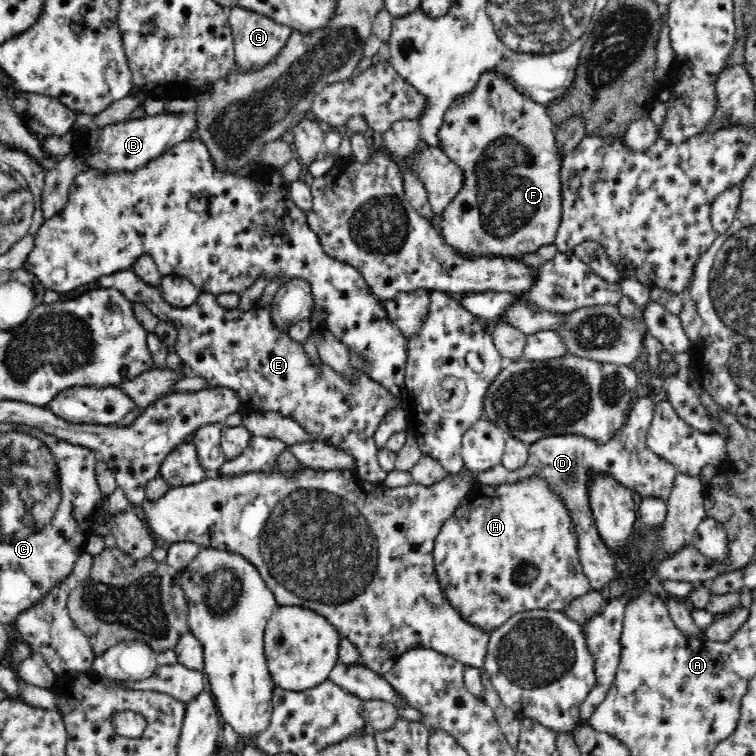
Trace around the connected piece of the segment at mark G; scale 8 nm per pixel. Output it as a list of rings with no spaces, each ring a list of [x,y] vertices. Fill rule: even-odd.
[[[240,6],[225,8],[234,37],[235,66],[242,71],[259,69],[267,65],[279,53],[279,50],[287,43],[292,28],[274,22],[270,17],[264,16],[252,10],[246,10]]]

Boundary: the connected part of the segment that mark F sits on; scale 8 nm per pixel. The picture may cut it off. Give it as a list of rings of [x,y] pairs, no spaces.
[[[485,70],[476,81],[476,86],[462,97],[455,98],[444,113],[442,124],[437,130],[437,139],[439,147],[456,166],[460,167],[463,174],[463,185],[458,194],[451,200],[450,205],[440,214],[442,222],[442,237],[444,243],[454,251],[454,255],[461,258],[510,258],[516,262],[522,262],[524,258],[536,253],[542,246],[547,246],[555,242],[557,230],[560,227],[563,218],[562,204],[562,177],[560,172],[562,168],[562,151],[556,143],[556,124],[552,117],[548,115],[548,105],[542,102],[536,102],[532,97],[516,89],[516,82],[510,80],[504,73],[498,70]]]

